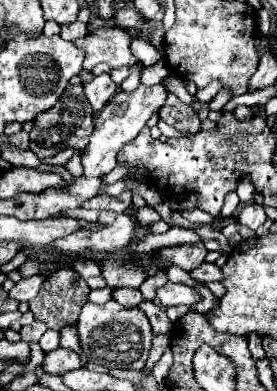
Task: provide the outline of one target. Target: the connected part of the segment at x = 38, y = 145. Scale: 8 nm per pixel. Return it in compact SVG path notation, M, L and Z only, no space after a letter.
M82 84L68 86L66 92L62 94L62 100L58 100L54 108L34 118L34 128L30 132L40 132L40 134L38 138L30 138L30 150L36 152L40 158L54 154L54 150L48 152L44 146L70 146L74 150L84 150L90 140L92 130L94 130L94 112L90 104L86 104L86 96L82 94Z

